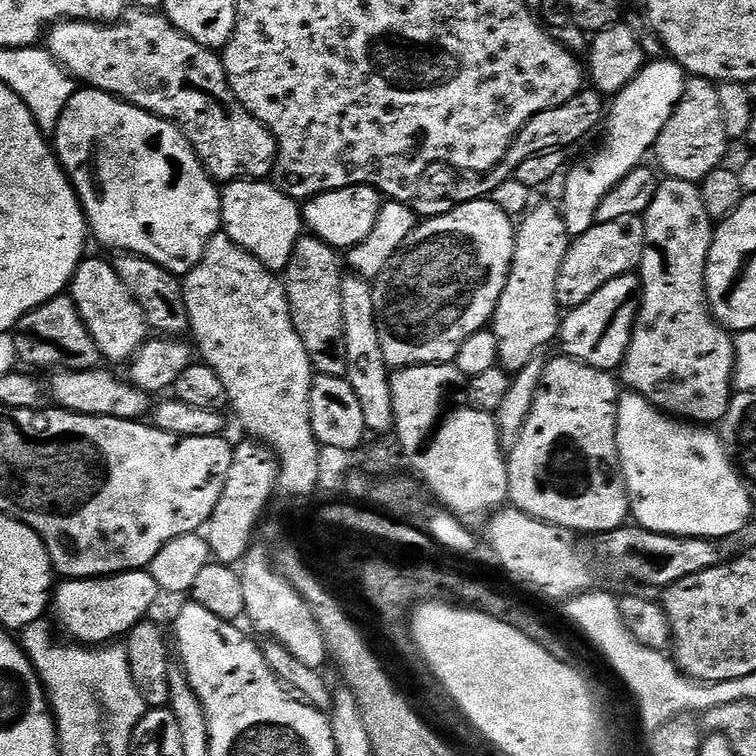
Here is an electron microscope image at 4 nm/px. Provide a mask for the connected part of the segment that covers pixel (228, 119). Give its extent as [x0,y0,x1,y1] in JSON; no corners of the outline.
[46,10,276,182]

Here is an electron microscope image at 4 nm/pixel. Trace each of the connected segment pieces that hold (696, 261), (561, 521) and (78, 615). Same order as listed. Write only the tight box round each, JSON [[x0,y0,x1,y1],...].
[[618,178,736,426],[507,354,630,534],[54,570,162,646]]

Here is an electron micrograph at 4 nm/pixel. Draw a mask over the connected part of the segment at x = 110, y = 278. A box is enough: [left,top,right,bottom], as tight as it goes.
[70,260,150,365]

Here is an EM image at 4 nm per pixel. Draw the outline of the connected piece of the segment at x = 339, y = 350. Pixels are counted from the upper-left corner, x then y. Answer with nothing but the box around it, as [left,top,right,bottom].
[282,234,347,377]

